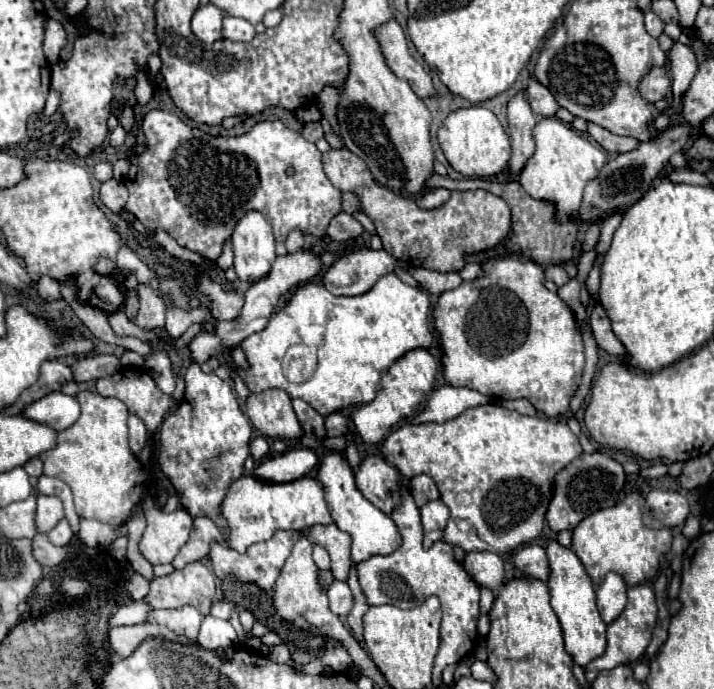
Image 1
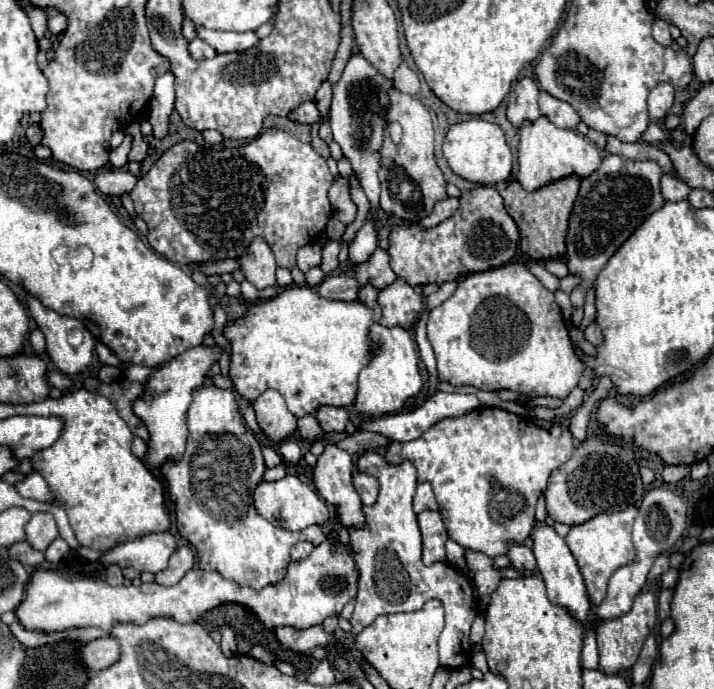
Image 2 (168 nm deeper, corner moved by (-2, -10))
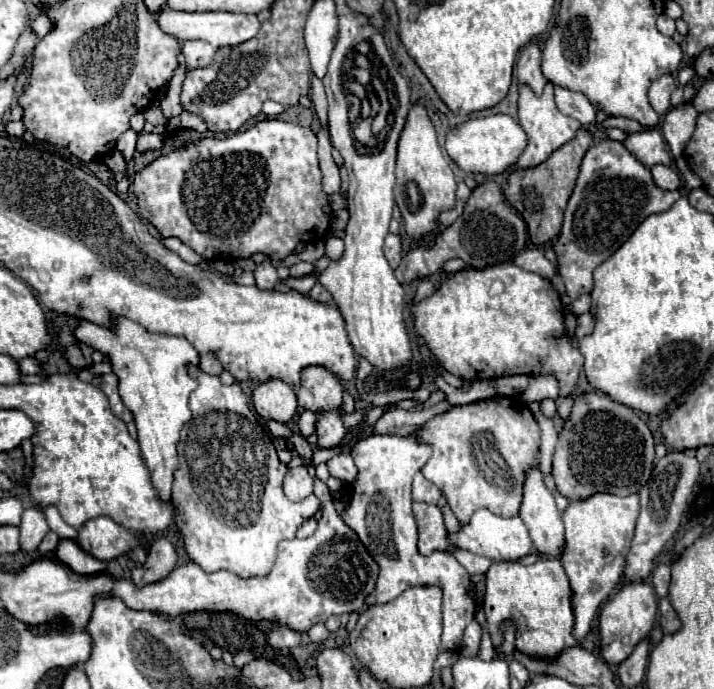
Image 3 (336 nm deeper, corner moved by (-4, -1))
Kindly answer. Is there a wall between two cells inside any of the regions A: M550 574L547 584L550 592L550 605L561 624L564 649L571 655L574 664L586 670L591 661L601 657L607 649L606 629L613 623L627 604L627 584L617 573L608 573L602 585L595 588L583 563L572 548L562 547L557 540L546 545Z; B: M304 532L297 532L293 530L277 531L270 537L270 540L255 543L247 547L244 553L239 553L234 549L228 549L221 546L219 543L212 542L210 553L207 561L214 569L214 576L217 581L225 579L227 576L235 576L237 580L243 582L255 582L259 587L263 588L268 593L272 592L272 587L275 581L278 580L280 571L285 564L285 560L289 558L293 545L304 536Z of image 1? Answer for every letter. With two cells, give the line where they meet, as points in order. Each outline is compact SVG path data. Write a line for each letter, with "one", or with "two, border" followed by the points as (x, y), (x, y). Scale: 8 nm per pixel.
A: two, border (596, 588), (596, 608), (600, 618), (606, 625)
B: one

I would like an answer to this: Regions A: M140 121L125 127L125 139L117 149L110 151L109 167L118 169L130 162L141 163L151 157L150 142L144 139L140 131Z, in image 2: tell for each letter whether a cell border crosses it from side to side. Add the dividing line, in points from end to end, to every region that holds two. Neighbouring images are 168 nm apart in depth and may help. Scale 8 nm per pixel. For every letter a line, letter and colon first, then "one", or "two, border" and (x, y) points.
A: two, border (125, 134), (128, 133), (131, 136), (131, 146), (127, 155), (128, 161)

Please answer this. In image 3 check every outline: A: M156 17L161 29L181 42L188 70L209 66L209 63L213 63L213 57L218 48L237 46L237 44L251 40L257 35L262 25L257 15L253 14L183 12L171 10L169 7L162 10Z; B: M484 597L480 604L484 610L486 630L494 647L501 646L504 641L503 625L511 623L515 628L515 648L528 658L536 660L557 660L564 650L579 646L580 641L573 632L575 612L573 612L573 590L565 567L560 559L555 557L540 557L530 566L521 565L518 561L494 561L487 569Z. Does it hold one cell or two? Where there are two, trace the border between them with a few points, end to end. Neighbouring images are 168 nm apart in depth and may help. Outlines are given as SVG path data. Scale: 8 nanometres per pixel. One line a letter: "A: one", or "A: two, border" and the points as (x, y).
A: two, border (181, 42), (187, 39), (205, 39), (217, 49)
B: one

